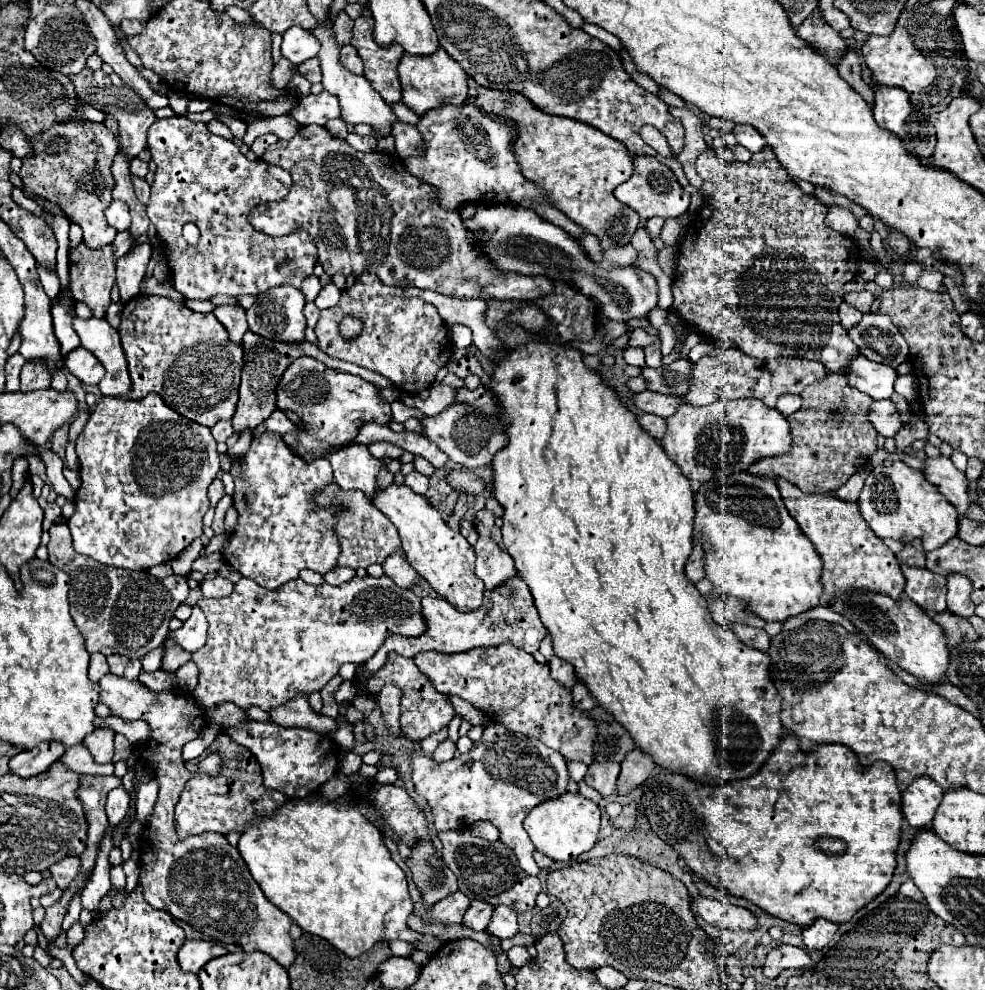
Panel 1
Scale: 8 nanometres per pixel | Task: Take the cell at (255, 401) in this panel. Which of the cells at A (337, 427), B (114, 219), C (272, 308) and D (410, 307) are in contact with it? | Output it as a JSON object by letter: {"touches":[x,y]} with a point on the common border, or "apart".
{"A":{"touches":[327,367]},"B":"apart","C":{"touches":[274,339]},"D":{"touches":[356,364]}}

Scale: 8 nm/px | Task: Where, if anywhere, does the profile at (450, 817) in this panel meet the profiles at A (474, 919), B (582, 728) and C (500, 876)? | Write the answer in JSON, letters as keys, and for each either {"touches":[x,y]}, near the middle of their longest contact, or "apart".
{"A":"apart","B":{"touches":[542,742]},"C":{"touches":[516,858]}}

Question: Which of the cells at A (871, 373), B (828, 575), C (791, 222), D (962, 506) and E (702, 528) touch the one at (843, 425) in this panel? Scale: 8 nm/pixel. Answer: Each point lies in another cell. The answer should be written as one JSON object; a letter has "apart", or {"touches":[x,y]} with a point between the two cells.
{"A":{"touches":[856,388]},"B":{"touches":[801,488]},"C":{"touches":[836,372]},"D":"apart","E":{"touches":[760,475]}}

